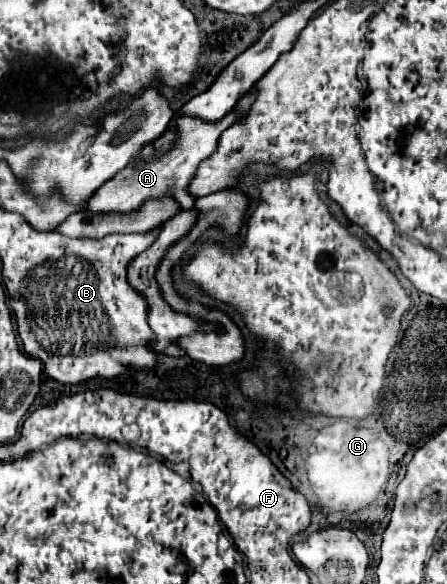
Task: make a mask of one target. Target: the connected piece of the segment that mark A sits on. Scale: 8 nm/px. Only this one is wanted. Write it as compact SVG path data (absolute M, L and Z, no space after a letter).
M235 111L217 123L205 123L205 121L193 119L193 117L177 119L179 139L177 139L177 145L169 153L157 155L155 151L151 151L153 147L147 145L143 149L143 153L139 153L139 157L135 157L131 161L131 165L127 165L111 181L101 185L101 189L97 189L95 197L91 197L81 211L87 213L87 217L101 215L101 213L131 213L131 211L139 211L145 201L161 199L167 195L173 201L177 201L181 211L193 209L195 199L191 199L191 195L187 193L187 185L189 185L191 177L195 175L199 161L207 159L215 151L219 135L223 133L223 129L227 129L231 123L235 123L235 119L237 119Z

